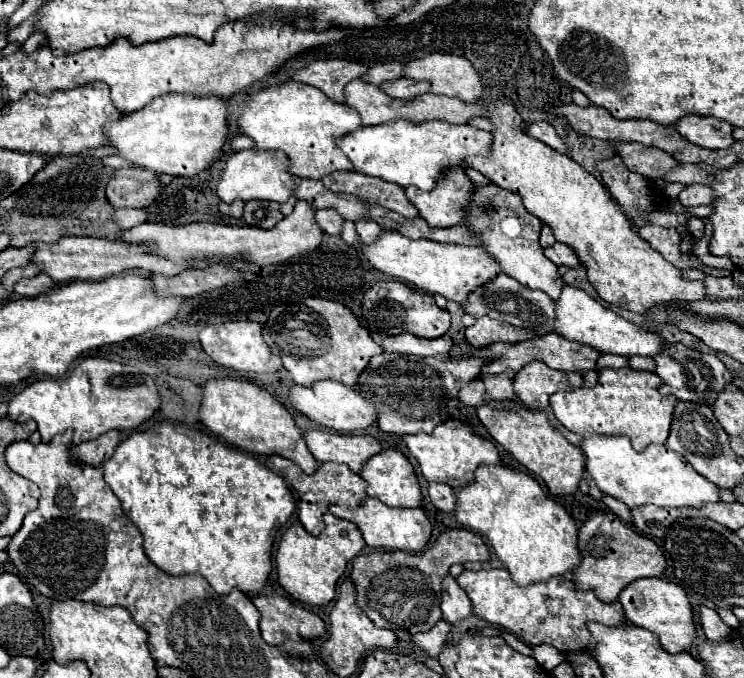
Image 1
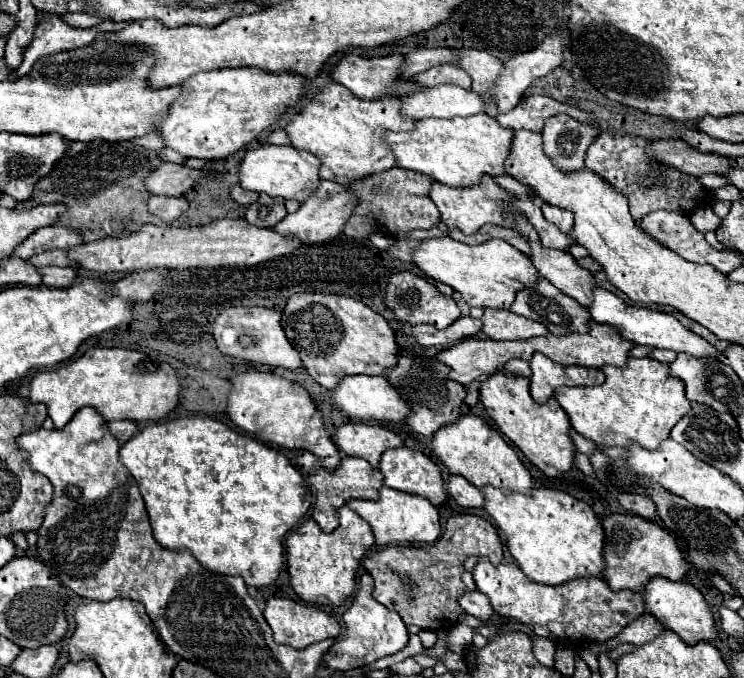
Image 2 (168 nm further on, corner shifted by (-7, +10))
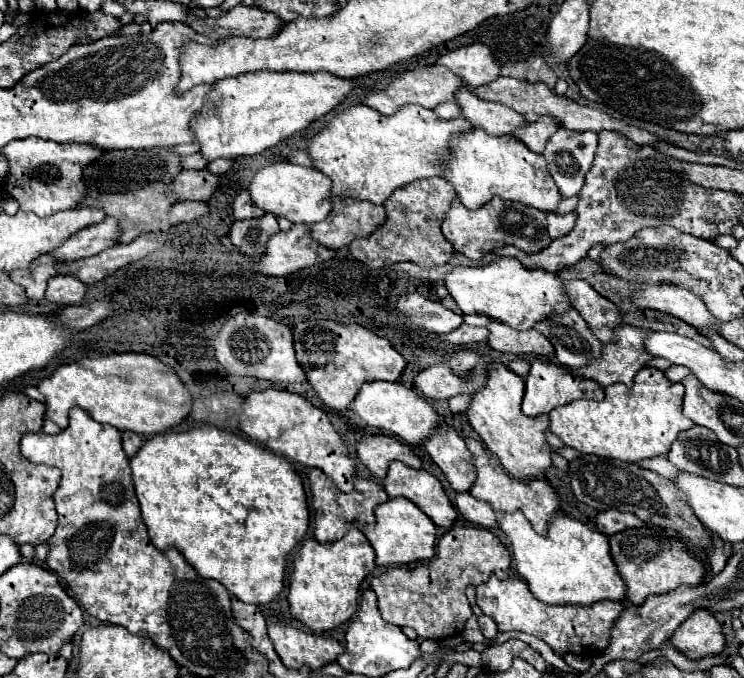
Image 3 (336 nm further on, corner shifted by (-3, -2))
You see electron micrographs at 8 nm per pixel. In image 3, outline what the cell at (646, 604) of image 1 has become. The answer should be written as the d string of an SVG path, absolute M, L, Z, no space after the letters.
M697 610L675 630L669 642L687 658L699 660L721 654L725 648L725 634L711 612Z

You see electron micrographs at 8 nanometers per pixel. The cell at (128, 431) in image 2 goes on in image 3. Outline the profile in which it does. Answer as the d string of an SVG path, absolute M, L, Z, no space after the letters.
M123 432L123 450L127 452L129 458L133 458L137 454L141 444L143 444L143 438L139 434L135 434L135 432Z

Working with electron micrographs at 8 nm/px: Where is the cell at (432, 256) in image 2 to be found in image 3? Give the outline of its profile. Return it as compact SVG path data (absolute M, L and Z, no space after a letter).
M501 258L499 262L481 268L455 266L447 274L445 286L463 314L485 314L515 330L531 330L539 320L559 316L571 308L571 300L559 276L541 268L529 270L517 258Z

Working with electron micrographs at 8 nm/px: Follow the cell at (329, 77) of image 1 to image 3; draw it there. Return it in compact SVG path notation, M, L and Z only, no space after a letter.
M423 66L423 68L415 68L411 72L405 72L395 82L391 82L385 90L371 92L365 98L365 104L375 108L377 112L381 112L385 116L395 114L401 106L411 104L411 102L419 104L423 108L435 108L441 102L455 102L455 92L463 86L467 86L467 84L463 84L463 80L459 80L451 70L447 70L443 66Z

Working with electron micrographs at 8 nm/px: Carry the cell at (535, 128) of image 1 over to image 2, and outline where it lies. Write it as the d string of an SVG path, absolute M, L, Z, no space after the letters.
M555 114L547 118L541 134L545 142L545 152L553 158L555 166L565 172L583 168L585 152L597 136L591 126L567 114Z

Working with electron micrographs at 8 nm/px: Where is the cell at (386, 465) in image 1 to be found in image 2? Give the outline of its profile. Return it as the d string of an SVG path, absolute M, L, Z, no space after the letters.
M407 446L387 450L381 456L379 470L383 472L385 486L393 490L419 494L433 506L439 506L447 498L439 468L423 452L415 452Z

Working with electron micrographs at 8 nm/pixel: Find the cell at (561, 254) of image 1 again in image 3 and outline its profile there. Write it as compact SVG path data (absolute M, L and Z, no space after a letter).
M493 198L489 204L485 204L479 210L469 210L459 200L453 200L453 206L443 222L443 236L455 246L457 252L465 254L471 260L481 260L485 254L493 252L495 248L509 244L529 254L547 248L547 238L551 244L551 236L547 234L545 212L519 202L507 202L501 198Z

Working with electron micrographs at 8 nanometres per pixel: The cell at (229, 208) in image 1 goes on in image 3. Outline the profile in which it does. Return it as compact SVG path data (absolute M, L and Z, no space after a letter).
M243 190L243 192L235 198L235 202L233 202L233 216L235 216L237 220L261 218L263 214L265 214L265 212L255 206L255 202L251 200L251 196L249 196L247 190Z

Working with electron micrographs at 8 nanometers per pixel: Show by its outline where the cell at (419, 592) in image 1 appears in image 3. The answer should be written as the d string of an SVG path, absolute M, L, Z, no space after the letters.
M453 526L449 532L445 532L439 542L437 542L437 554L423 564L417 564L415 568L391 568L383 572L381 576L375 576L371 580L371 588L377 594L379 602L379 612L383 620L395 624L395 626L411 626L421 638L429 640L443 640L447 636L461 634L465 628L465 622L473 616L469 600L465 596L465 588L479 586L489 580L491 574L497 578L509 578L509 568L511 568L511 554L507 546L487 528L479 526Z

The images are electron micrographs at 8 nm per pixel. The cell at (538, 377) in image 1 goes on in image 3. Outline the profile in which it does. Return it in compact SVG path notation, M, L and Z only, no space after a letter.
M535 358L531 362L531 370L529 370L529 376L525 380L525 396L523 396L521 410L527 416L539 416L539 414L549 414L553 408L569 404L573 400L585 398L585 400L597 400L599 402L599 400L603 400L603 396L605 396L603 388L597 382L581 378L581 376L573 376L573 372L561 364L543 362L543 360Z

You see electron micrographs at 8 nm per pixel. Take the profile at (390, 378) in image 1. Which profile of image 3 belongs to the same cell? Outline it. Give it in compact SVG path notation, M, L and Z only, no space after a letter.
M443 424L443 428L425 442L425 450L441 468L455 492L471 490L471 484L475 484L475 466L471 464L471 452L467 452L465 440L453 426Z

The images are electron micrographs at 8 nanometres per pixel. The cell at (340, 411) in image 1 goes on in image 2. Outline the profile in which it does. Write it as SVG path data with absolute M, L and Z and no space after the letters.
M347 376L341 378L335 390L331 390L333 404L349 418L357 420L377 420L379 422L399 422L409 414L407 404L397 394L397 390L383 376Z

